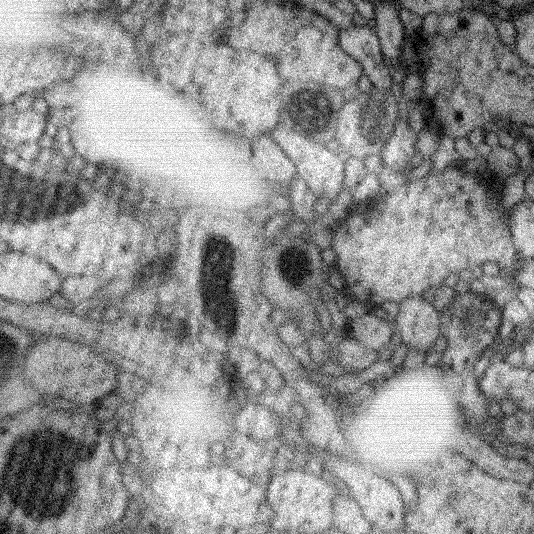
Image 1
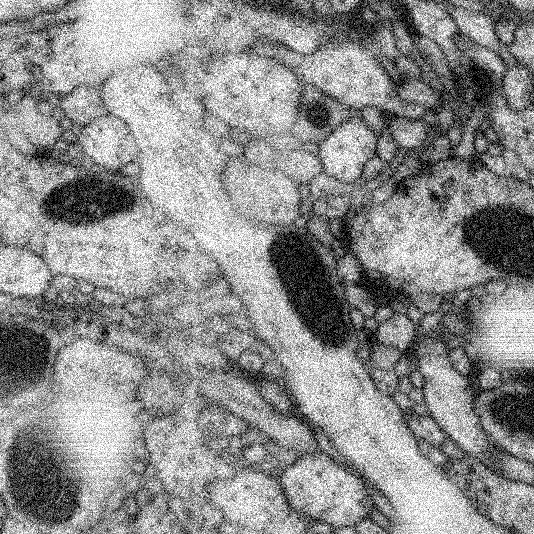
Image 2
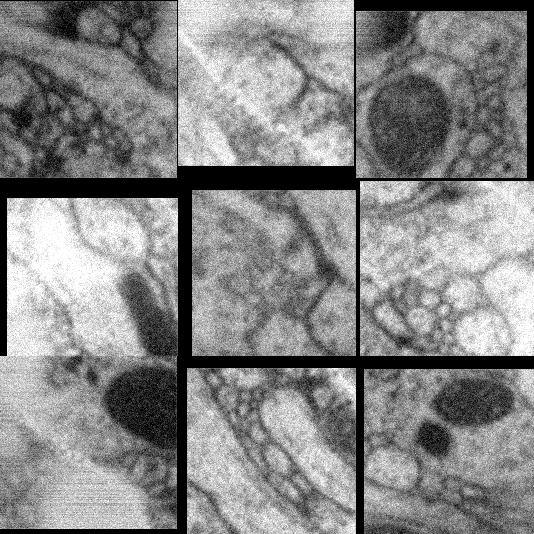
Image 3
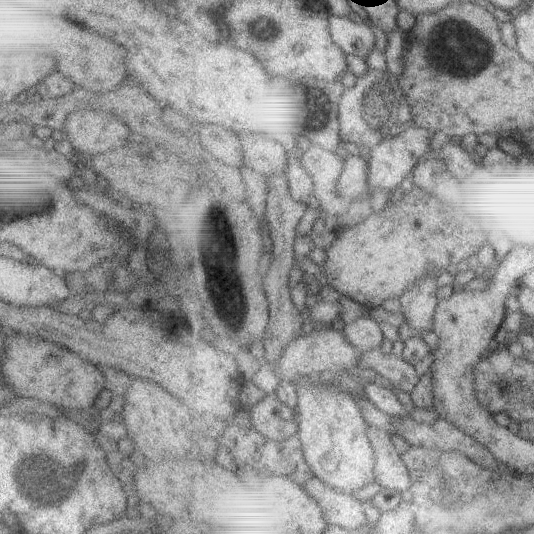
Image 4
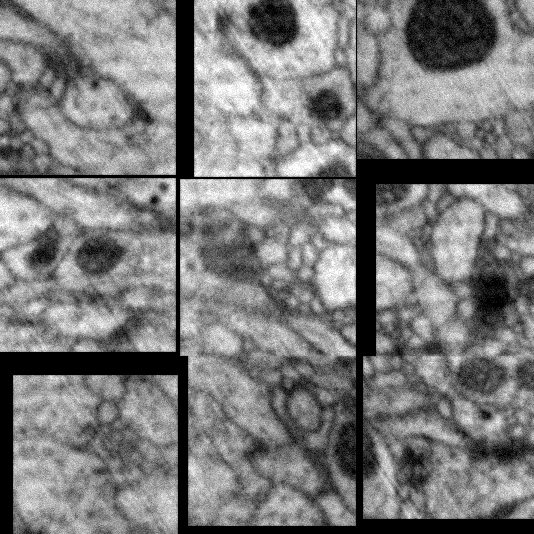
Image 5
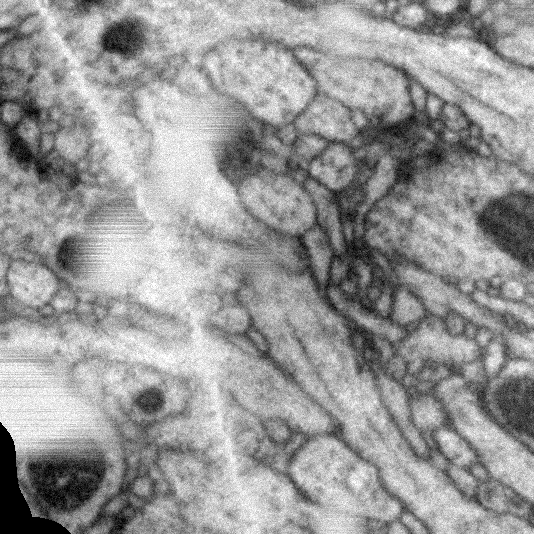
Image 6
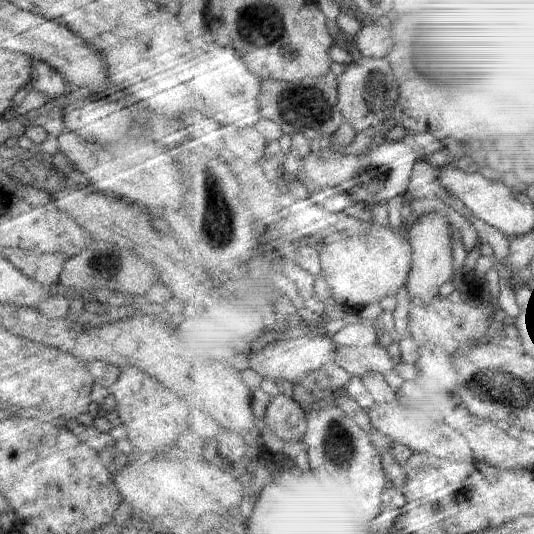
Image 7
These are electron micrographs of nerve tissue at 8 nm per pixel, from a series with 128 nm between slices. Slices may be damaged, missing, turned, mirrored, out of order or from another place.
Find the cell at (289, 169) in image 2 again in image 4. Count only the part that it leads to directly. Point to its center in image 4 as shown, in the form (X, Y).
(263, 154)

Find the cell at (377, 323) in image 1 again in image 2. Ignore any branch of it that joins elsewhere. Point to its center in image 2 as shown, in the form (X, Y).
(400, 332)

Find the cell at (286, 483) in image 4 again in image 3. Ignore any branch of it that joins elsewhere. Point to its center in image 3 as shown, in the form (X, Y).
(344, 322)

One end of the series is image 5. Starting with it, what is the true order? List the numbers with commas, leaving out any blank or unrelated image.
5, 7, 4, 1, 2, 3, 6

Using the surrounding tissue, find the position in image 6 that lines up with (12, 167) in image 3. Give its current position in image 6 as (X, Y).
(372, 163)

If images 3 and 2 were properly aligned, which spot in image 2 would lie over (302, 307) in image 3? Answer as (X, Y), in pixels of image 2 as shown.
(282, 467)

